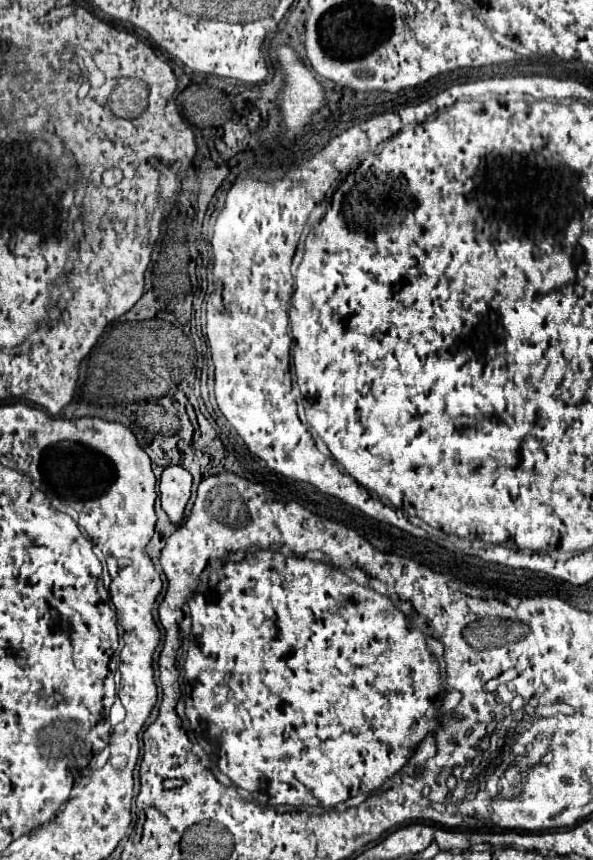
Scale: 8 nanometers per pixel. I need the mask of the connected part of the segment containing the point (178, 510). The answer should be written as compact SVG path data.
M166 467L160 477L160 493L162 493L162 509L170 517L172 523L180 523L184 517L186 503L190 499L192 475L184 467Z

